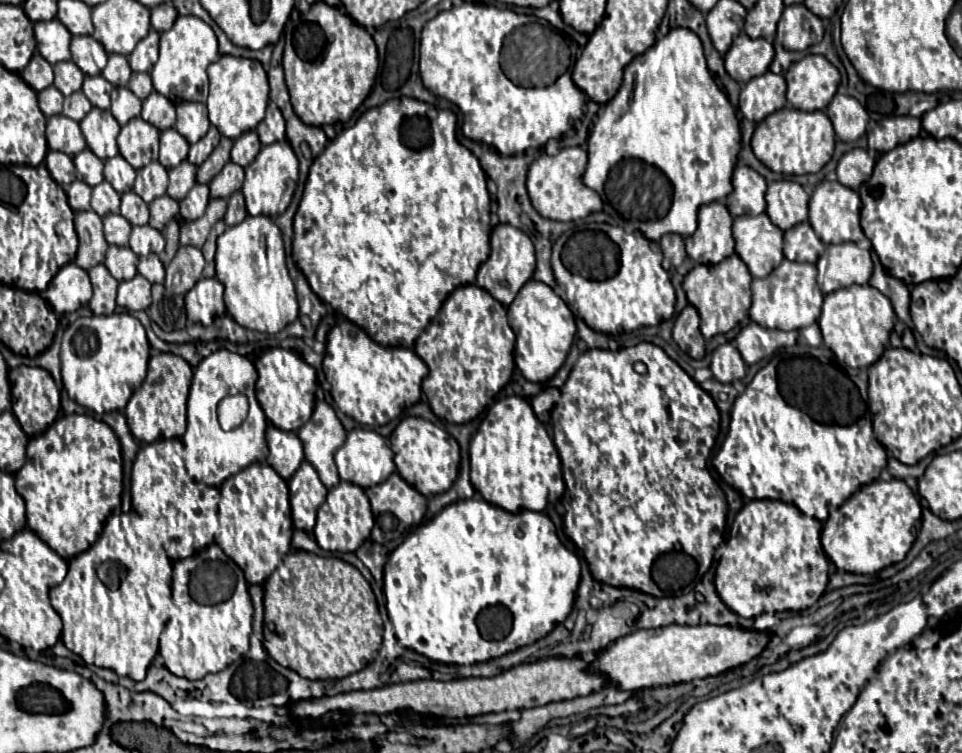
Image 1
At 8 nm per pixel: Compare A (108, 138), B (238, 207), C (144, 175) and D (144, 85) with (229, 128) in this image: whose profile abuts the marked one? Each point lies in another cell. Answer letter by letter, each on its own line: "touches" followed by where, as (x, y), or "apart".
A: apart
B: apart
C: apart
D: apart

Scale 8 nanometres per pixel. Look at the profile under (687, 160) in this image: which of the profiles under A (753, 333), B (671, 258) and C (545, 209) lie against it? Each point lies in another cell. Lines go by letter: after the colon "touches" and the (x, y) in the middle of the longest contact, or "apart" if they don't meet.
A: apart
B: touches (669, 233)
C: touches (584, 172)

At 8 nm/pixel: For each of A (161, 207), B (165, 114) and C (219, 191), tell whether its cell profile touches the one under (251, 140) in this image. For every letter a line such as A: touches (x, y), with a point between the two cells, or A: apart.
A: apart
B: apart
C: touches (237, 164)

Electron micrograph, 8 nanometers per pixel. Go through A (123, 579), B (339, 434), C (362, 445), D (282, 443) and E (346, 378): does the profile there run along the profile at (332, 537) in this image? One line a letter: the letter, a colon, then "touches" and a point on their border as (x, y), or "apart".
A: apart
B: touches (335, 485)
C: touches (353, 483)
D: apart
E: apart

